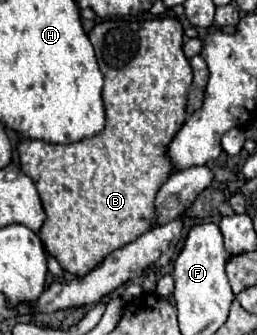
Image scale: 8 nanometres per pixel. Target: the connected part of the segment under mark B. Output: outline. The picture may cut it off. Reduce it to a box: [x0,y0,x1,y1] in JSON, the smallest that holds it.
[18,18,192,276]

